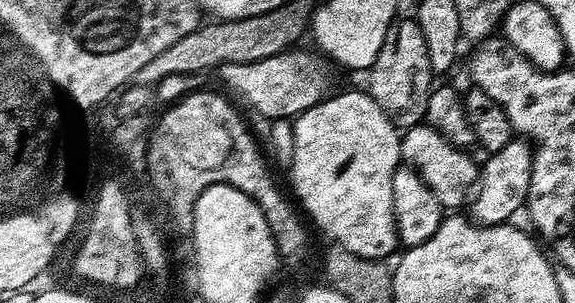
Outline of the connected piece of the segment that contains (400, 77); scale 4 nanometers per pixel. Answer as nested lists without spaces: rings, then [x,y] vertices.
[[[408,16],[405,22],[397,21],[394,28],[388,31],[366,78],[367,93],[372,95],[378,108],[386,112],[397,128],[419,126],[425,121],[428,96],[434,89],[434,75],[430,68],[430,56],[426,52],[426,38],[422,36],[422,28],[415,17]]]

